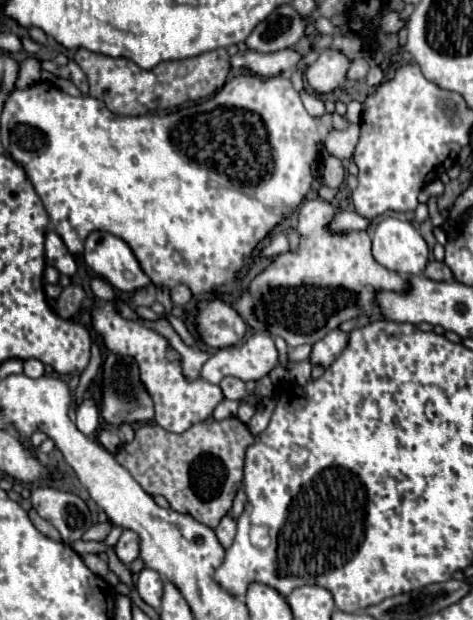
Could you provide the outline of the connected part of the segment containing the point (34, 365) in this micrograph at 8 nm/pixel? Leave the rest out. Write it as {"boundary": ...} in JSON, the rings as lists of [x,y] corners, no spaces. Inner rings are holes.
{"boundary":[[[27,359],[25,363],[23,363],[23,373],[27,375],[27,377],[41,377],[43,375],[43,363],[39,361],[39,359]]]}

